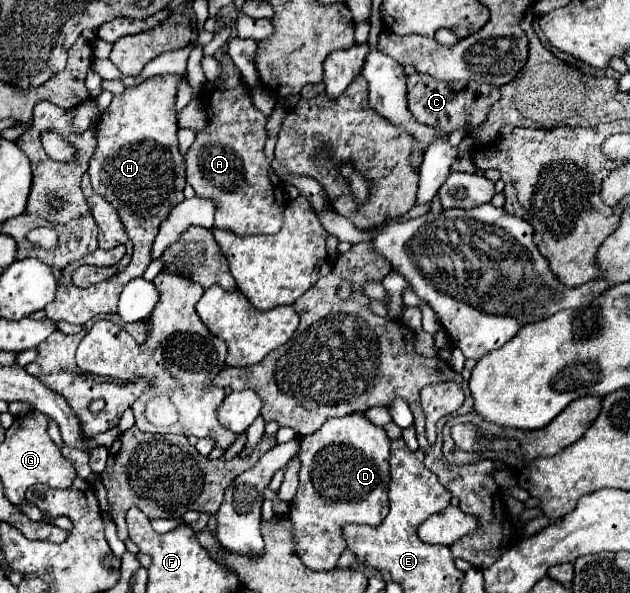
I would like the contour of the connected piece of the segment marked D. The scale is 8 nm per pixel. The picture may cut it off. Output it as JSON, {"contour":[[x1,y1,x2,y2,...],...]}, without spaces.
{"contour":[[353,413,347,417,327,419,323,427,311,435,303,437,299,489,291,501,291,523,295,539,295,555,313,571,335,569,337,559,346,549,342,535,343,525,347,523,367,523,379,525,389,513,387,487,389,487,389,437,383,427,373,425,363,415]]}

